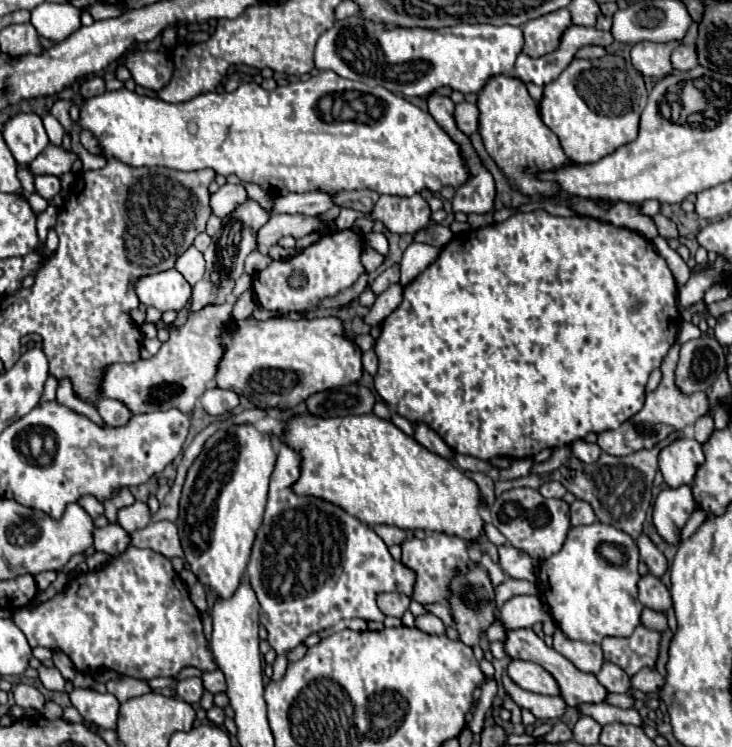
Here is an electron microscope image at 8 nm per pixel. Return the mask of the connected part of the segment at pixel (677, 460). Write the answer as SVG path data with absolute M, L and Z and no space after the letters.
M692 437L674 439L658 455L658 465L664 475L664 481L670 487L692 485L698 465L704 461L702 447Z

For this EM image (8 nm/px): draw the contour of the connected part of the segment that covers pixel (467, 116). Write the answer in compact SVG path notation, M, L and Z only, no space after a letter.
M458 103L456 105L456 123L458 123L458 129L466 135L472 135L478 131L478 107L472 105L472 103Z

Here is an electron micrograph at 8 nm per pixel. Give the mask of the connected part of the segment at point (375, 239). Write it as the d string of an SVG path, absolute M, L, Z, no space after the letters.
M370 233L366 237L366 245L370 245L372 249L376 249L382 255L388 255L388 241L386 241L384 233Z

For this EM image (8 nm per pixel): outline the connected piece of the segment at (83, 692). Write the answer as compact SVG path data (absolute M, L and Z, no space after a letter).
M72 689L70 703L80 711L86 721L102 729L116 729L120 703L114 695L98 693L92 689Z

